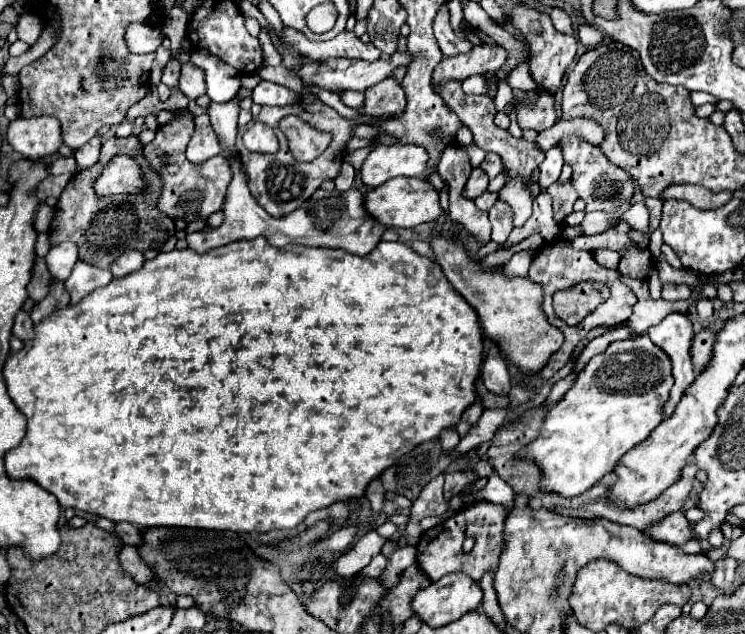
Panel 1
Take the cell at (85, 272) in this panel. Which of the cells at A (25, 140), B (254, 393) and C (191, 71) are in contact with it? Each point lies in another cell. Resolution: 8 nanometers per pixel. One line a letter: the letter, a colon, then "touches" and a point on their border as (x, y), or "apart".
A: apart
B: touches (91, 291)
C: apart

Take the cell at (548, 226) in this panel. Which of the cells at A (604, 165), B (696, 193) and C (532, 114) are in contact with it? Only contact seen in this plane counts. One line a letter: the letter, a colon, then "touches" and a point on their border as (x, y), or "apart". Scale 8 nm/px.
A: apart
B: apart
C: apart

